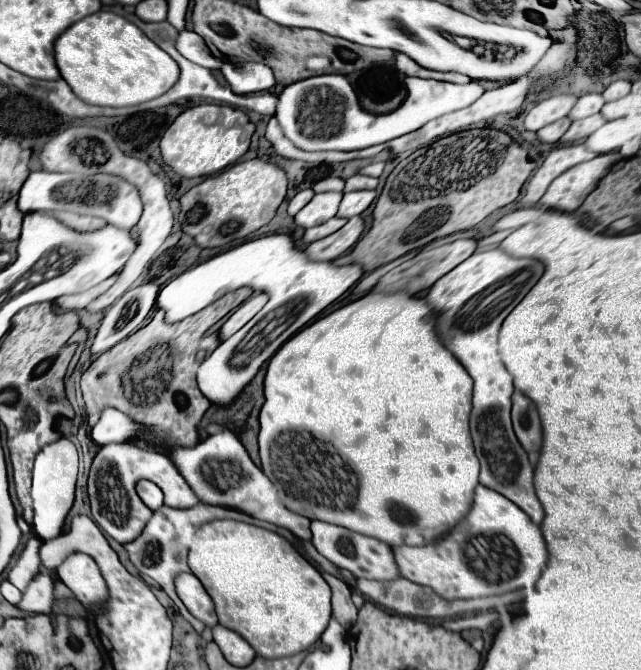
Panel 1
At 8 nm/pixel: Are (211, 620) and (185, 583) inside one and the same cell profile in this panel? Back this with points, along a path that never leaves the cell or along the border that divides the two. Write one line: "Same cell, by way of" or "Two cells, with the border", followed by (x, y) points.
Same cell, by way of (199, 613)

